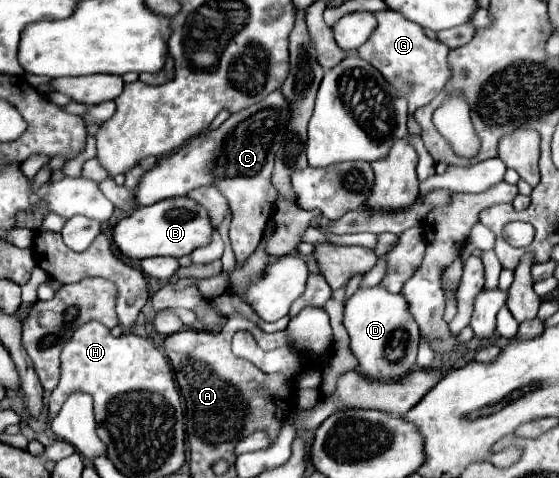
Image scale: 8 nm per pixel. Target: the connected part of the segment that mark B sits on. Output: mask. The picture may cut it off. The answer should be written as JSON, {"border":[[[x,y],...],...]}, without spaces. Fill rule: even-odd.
{"border":[[[183,196],[167,198],[151,206],[139,206],[131,216],[123,218],[115,226],[113,240],[125,256],[141,260],[157,254],[191,254],[195,248],[209,244],[213,232],[215,228],[207,210],[199,206],[195,200]]]}

